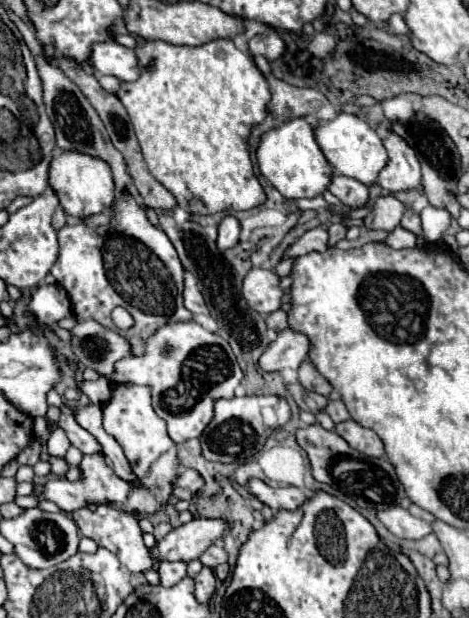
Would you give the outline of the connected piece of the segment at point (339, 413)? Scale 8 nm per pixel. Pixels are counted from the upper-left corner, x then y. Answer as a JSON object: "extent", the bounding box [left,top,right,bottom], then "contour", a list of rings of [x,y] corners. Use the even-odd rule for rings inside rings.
{"extent":[325,400,351,424],"contour":[[[341,400],[329,402],[329,406],[325,408],[325,412],[331,416],[331,420],[333,420],[335,424],[339,424],[339,422],[345,422],[345,420],[349,420],[349,418],[351,418],[351,414],[347,412],[347,408],[345,408],[345,404],[343,404]]]}

